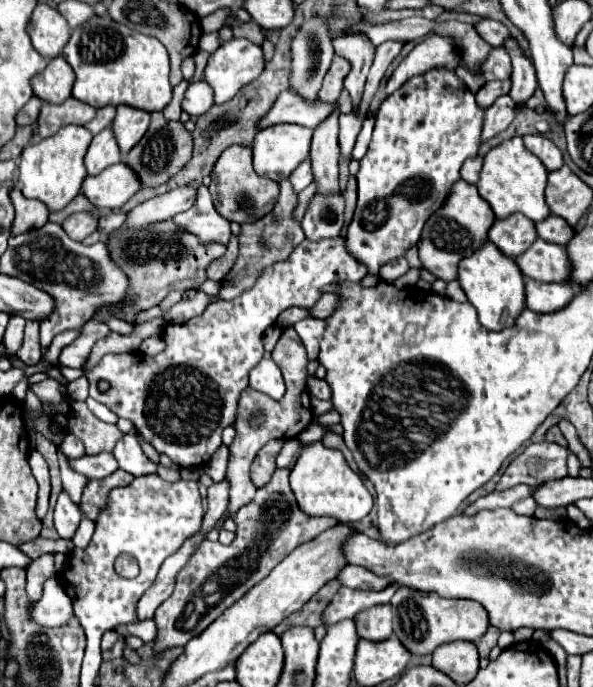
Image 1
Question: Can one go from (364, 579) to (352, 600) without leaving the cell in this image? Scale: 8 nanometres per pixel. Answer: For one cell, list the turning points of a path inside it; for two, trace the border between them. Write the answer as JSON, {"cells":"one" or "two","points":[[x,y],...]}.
{"cells":"two","points":[[341,586],[346,586],[350,589],[355,590],[381,591],[387,588],[388,585],[391,585],[394,581]]}

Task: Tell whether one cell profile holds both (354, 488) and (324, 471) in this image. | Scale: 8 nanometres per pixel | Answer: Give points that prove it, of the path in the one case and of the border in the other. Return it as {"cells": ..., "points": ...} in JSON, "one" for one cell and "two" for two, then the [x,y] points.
{"cells":"one","points":[[339,482]]}

